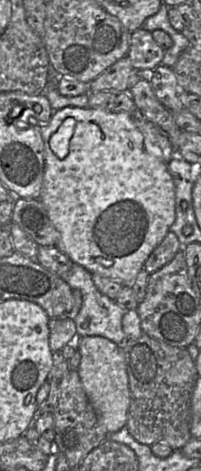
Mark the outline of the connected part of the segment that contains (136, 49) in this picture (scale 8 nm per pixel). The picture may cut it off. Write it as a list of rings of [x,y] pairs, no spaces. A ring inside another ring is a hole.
[[[139,28],[131,33],[127,57],[141,75],[146,75],[162,64],[164,52],[150,31]]]

